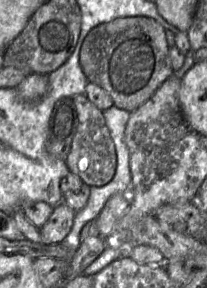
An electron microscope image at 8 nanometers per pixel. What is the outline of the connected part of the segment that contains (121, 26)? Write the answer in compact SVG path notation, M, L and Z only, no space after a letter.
M145 16L115 18L91 29L85 37L79 53L79 62L88 82L103 88L111 96L113 106L134 111L146 102L174 70L169 57L165 30L154 19Z

